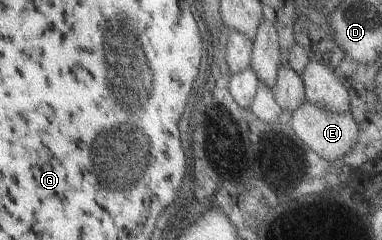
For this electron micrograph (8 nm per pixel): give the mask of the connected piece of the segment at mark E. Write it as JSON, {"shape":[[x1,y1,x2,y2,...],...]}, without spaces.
{"shape":[[304,101,290,114,288,123,290,123,296,137,325,163,340,157,340,155,345,155,354,145,354,139,357,137,357,126,356,123,353,123,348,112,328,112]]}

